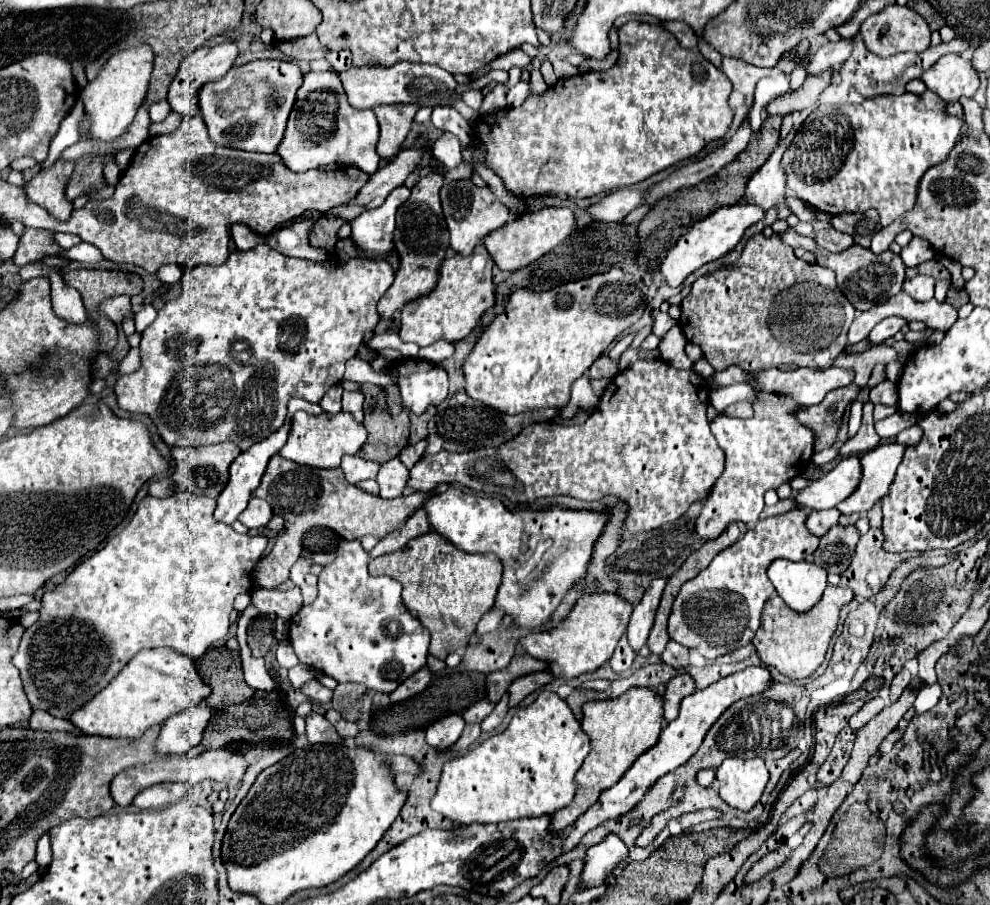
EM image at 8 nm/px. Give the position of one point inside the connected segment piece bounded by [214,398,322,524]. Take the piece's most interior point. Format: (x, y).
(245, 473)

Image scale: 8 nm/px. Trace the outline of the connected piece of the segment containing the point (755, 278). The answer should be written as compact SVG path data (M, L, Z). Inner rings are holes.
M754 234L734 266L698 278L692 284L690 294L682 302L680 326L688 342L702 348L704 358L714 370L726 370L728 366L738 364L740 368L754 372L778 368L780 364L808 368L832 366L836 356L846 348L846 334L852 320L854 306L840 294L832 270L796 258L792 248L778 236L764 238L762 234Z

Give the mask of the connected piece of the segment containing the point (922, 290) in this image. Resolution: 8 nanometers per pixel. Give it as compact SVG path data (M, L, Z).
M914 276L914 278L908 278L902 286L902 290L906 294L910 294L916 302L926 302L926 300L932 300L934 298L934 278L930 276Z

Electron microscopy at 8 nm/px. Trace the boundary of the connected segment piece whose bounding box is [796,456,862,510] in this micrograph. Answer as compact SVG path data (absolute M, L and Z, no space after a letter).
M848 456L838 462L834 470L818 478L804 490L796 494L798 506L808 506L812 510L826 510L848 498L862 478L862 464L858 456Z

